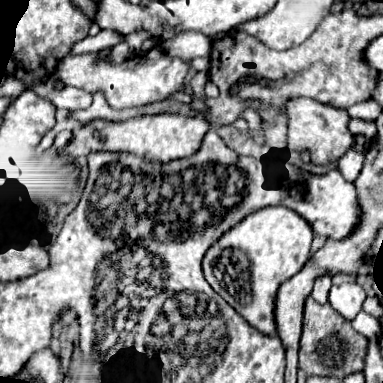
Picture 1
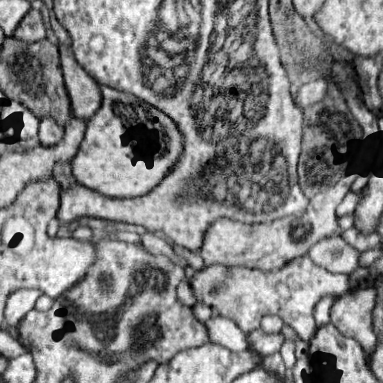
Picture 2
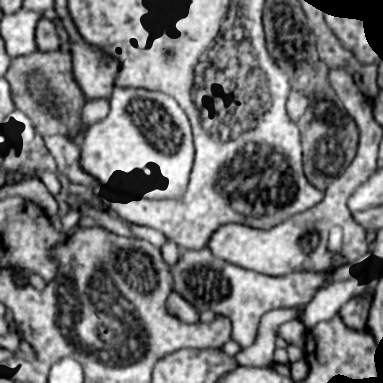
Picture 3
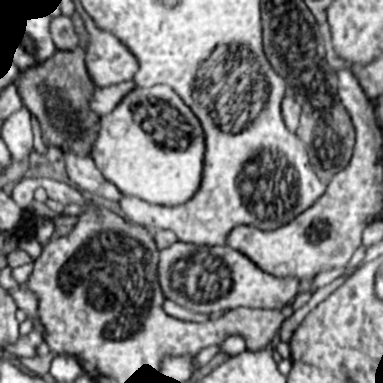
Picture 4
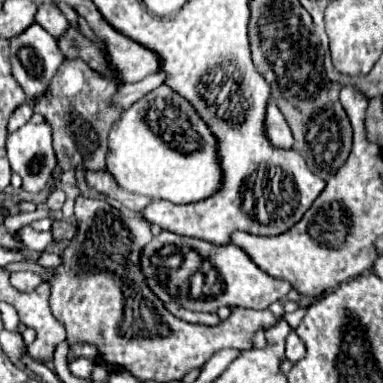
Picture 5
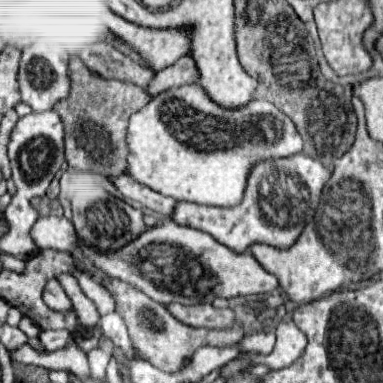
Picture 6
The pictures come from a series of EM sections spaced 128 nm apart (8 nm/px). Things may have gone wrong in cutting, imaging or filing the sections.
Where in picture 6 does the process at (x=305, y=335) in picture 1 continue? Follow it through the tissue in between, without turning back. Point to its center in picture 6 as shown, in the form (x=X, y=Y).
(x=96, y=115)

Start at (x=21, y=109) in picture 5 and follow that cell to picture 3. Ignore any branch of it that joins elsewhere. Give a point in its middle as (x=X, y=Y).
(x=5, y=106)

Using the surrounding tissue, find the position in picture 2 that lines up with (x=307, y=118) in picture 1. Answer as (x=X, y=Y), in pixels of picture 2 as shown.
(x=98, y=286)

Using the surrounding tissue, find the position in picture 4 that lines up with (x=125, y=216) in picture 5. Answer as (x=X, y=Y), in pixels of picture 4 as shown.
(x=129, y=216)

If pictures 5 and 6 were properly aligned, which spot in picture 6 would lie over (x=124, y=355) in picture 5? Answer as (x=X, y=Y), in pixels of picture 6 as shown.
(x=123, y=354)

